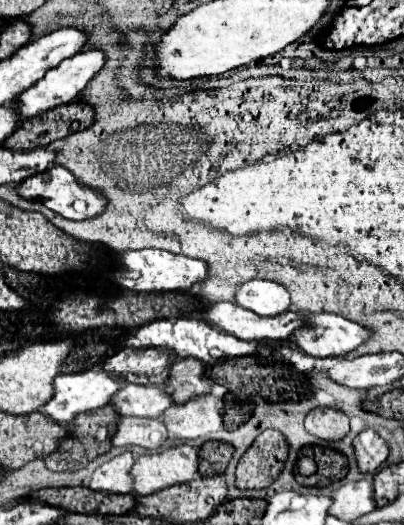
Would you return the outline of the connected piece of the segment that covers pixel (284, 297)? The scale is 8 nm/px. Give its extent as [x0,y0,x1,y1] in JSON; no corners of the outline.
[234,280,290,316]

